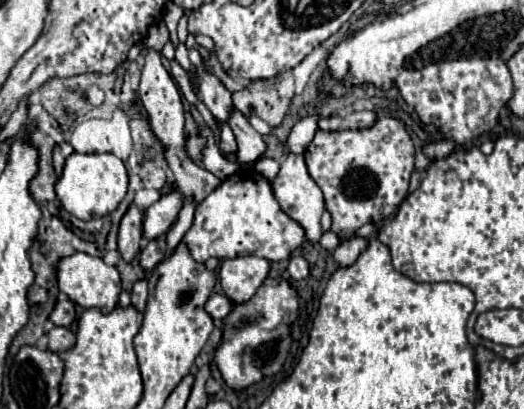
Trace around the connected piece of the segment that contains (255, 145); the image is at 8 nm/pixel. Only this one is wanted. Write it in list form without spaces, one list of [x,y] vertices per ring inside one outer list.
[[[234,107],[230,111],[230,127],[238,141],[238,163],[256,163],[256,159],[266,151],[266,143],[262,141],[262,135],[252,129],[248,119]]]

